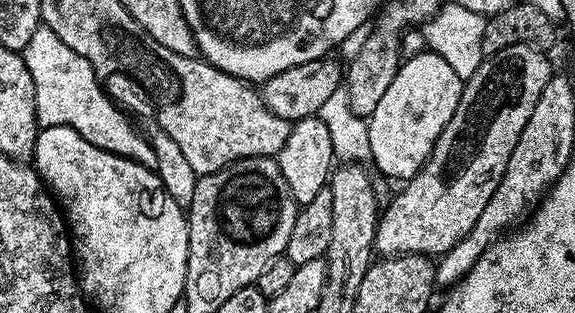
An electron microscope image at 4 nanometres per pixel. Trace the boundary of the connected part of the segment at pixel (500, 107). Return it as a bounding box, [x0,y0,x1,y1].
[373,44,552,258]

